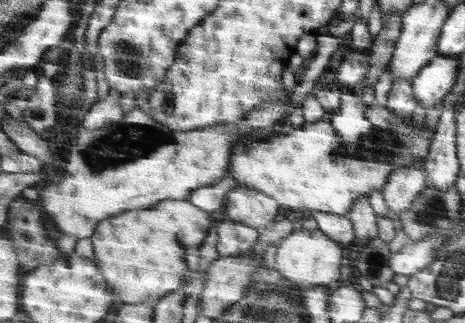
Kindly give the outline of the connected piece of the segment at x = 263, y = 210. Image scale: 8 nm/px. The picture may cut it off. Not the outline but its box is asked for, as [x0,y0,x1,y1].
[226,185,278,229]

